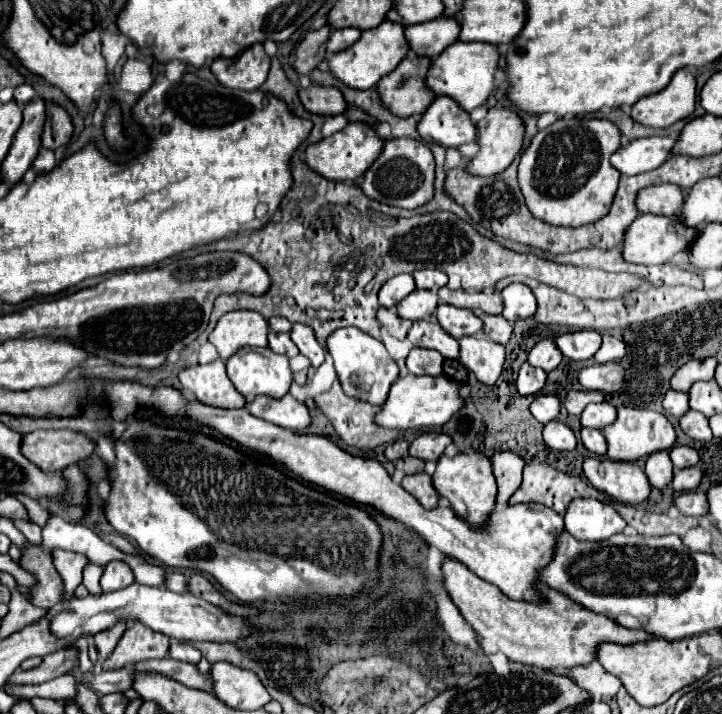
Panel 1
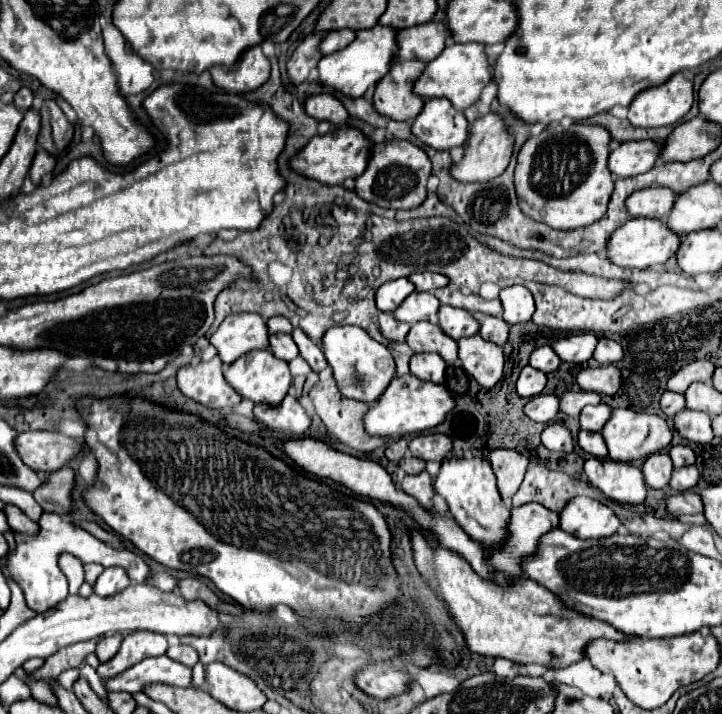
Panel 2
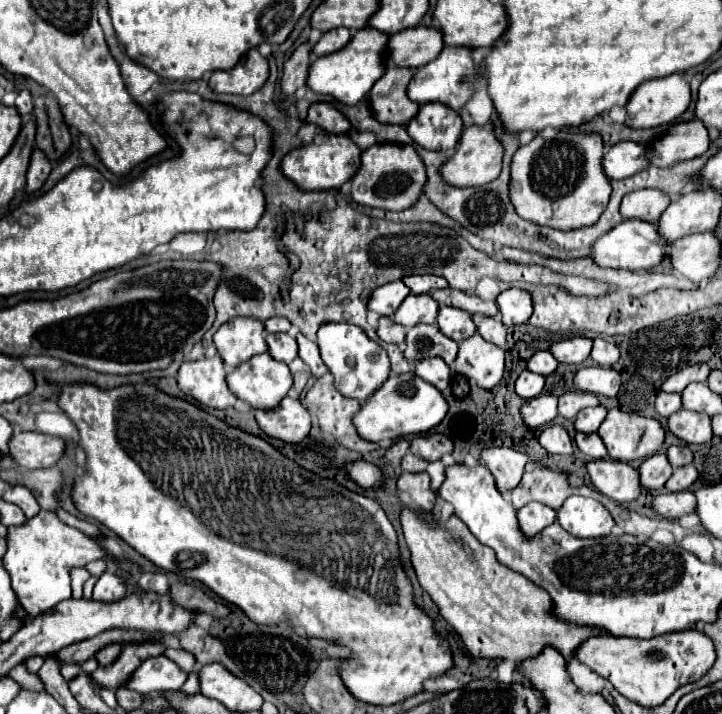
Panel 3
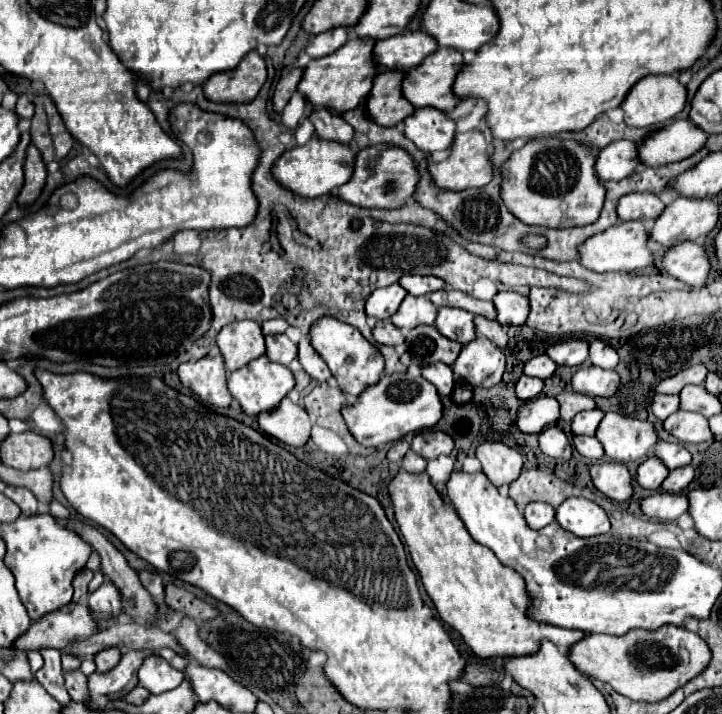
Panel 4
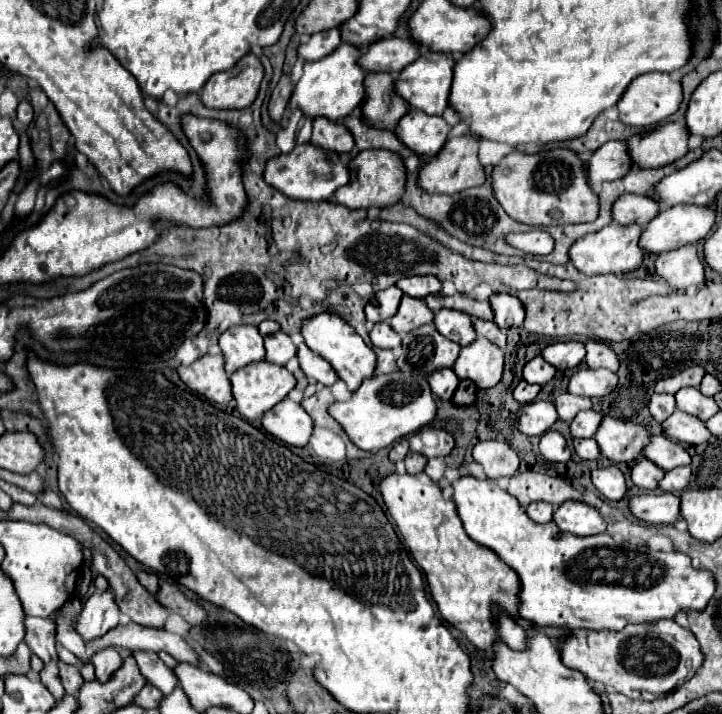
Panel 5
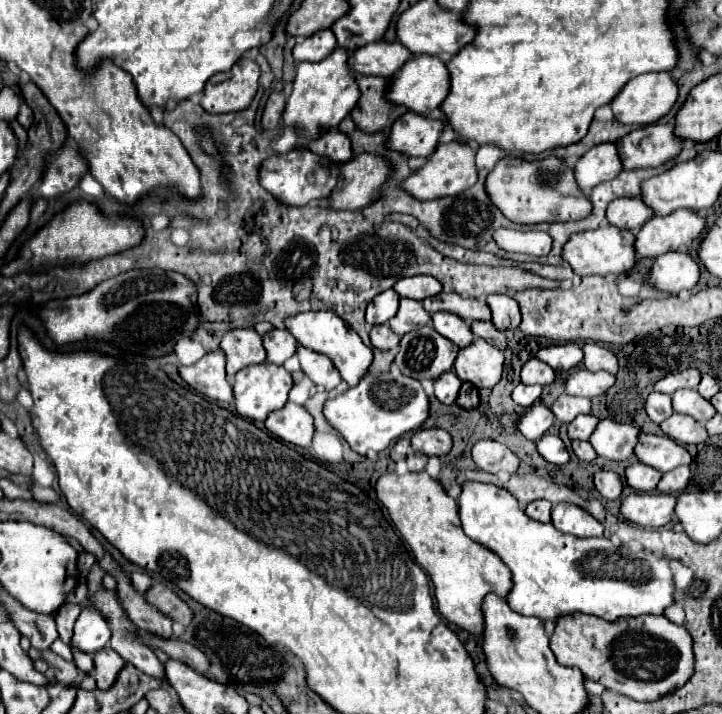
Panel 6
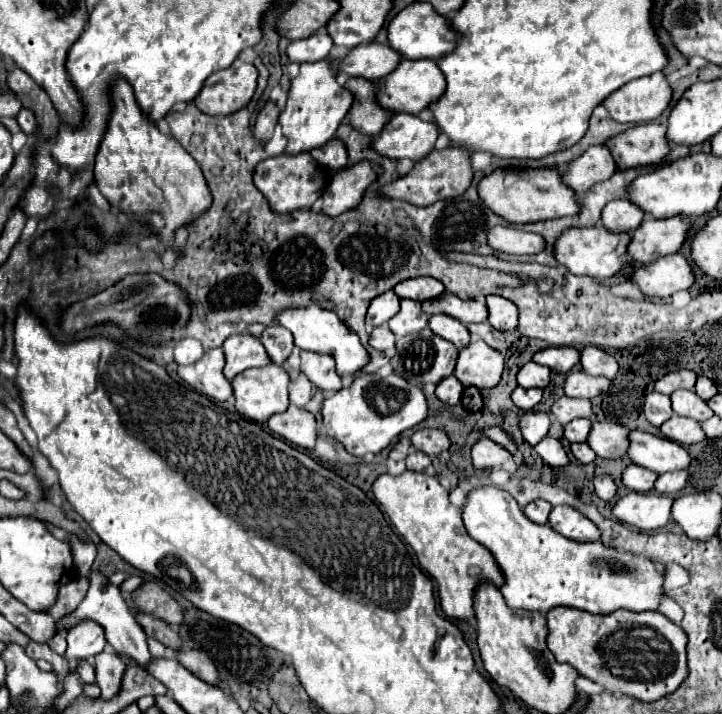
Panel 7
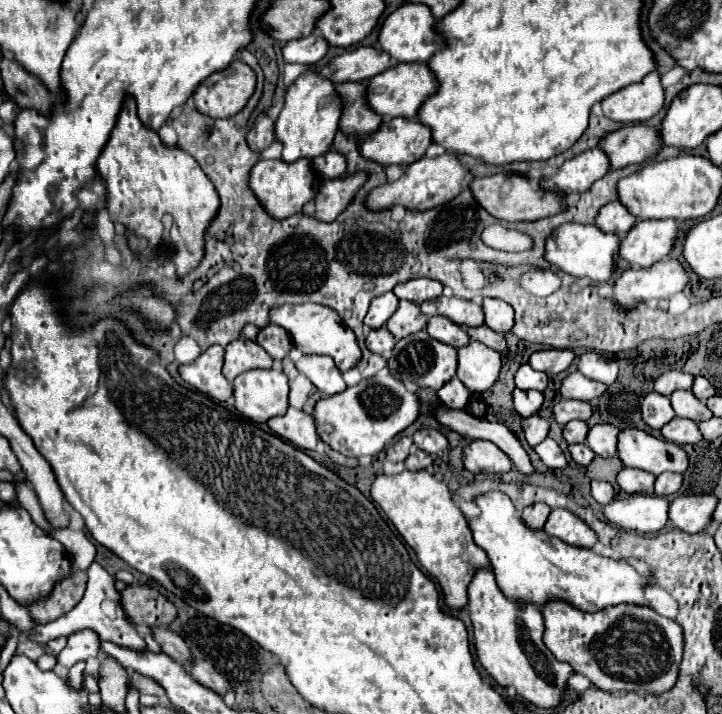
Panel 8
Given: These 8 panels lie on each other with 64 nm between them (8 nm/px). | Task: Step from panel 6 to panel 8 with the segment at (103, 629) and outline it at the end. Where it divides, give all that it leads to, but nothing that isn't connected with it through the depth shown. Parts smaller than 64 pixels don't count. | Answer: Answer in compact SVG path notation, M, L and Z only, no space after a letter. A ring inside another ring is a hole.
M80 630L68 636L66 648L58 654L58 662L64 668L70 668L80 660L98 656L98 652L100 652L100 636L94 630Z

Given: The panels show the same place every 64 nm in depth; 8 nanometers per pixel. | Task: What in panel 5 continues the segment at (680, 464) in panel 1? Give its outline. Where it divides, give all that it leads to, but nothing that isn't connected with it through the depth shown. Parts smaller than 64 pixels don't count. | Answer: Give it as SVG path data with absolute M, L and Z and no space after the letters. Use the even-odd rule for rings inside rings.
M652 436L652 442L646 446L644 456L664 470L672 470L676 466L690 464L690 454L686 452L686 448L662 436Z

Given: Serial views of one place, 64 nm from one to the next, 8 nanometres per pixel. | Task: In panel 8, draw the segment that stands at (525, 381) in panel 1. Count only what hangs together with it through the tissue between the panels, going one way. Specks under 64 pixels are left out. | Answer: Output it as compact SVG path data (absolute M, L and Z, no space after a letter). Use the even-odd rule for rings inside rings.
M514 390L514 408L522 418L528 418L532 414L538 412L538 408L542 406L542 392L538 390Z

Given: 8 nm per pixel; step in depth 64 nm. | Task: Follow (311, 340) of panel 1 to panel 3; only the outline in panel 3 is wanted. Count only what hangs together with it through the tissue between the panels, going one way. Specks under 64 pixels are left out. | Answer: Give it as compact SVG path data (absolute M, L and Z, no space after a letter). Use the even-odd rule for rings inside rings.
M298 334L298 336L296 336L296 342L298 342L298 348L300 348L300 354L298 354L298 356L310 366L312 374L314 374L316 378L320 378L328 368L326 368L326 364L322 362L322 356L320 356L318 346L316 346L314 342L310 342L304 334Z

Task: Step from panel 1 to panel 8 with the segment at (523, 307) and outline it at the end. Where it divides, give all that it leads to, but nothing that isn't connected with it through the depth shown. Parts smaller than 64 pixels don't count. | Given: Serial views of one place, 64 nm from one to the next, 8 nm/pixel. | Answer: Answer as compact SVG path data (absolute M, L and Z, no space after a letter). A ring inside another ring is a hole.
M484 298L484 324L496 332L510 332L514 326L514 308L500 298Z

